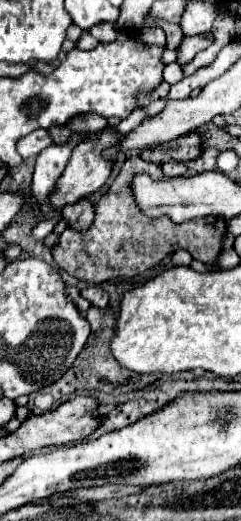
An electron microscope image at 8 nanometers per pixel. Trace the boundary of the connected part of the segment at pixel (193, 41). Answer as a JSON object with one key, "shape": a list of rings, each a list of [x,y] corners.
{"shape":[[[197,34],[197,36],[183,36],[179,48],[177,48],[177,64],[187,64],[195,58],[197,52],[205,50],[213,44],[213,34]]]}

